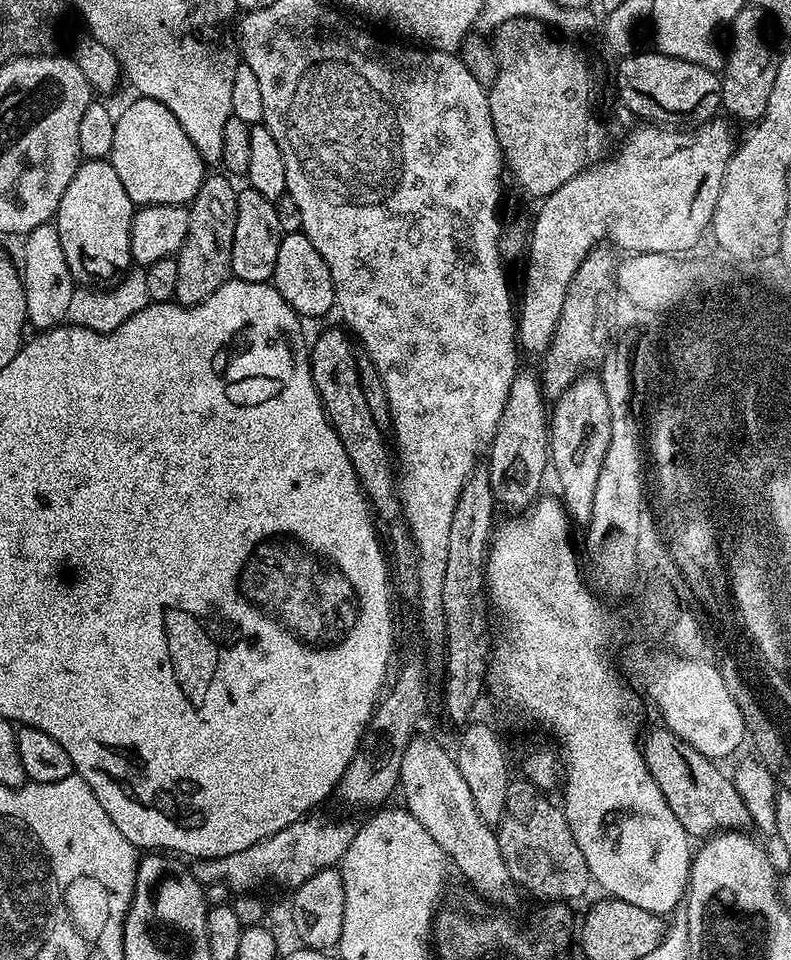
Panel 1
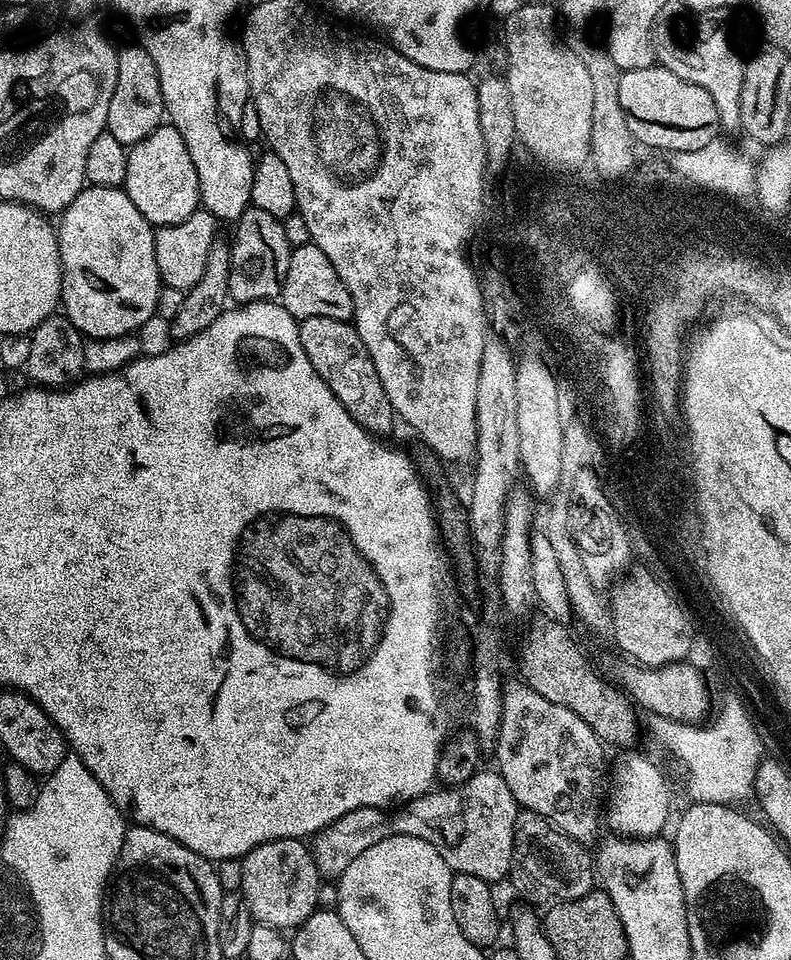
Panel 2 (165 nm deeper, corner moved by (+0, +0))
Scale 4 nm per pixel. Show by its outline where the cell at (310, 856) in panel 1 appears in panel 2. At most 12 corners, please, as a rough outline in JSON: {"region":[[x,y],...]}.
{"region":[[499,771],[389,813],[350,810],[316,833],[339,878],[393,835],[422,838],[453,873],[504,880],[522,813]]}

